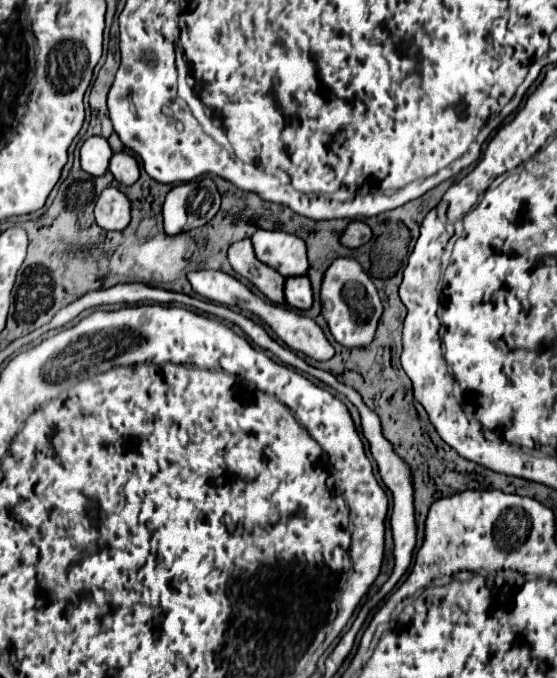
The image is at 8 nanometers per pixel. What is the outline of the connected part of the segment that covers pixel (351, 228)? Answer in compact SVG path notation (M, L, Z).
M351 222L351 224L347 226L341 242L343 242L345 246L349 246L349 248L359 248L359 246L363 246L365 242L369 242L371 236L373 236L373 234L371 234L371 228L369 228L365 222Z

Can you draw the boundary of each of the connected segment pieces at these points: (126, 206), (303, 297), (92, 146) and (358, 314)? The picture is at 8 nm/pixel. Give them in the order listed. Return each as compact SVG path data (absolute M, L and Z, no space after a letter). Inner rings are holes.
M115 186L103 190L95 208L97 224L105 230L123 230L131 222L131 202Z
M307 276L287 278L285 298L289 306L299 308L299 310L309 310L313 306L313 290L311 290L309 278Z
M91 136L81 146L81 168L91 176L101 176L107 172L111 156L113 150L109 148L109 142L101 136Z
M337 258L329 270L325 272L323 286L321 286L321 302L323 302L323 316L329 324L333 338L347 348L367 348L373 342L379 318L383 314L383 302L379 292L363 272L361 264L353 258Z

